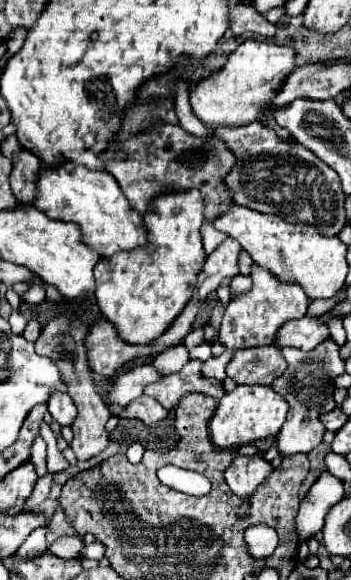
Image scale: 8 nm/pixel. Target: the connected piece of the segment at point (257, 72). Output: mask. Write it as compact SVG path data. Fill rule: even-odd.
M245 40L227 60L227 64L213 74L211 78L199 82L189 98L195 116L203 124L231 124L231 126L245 126L257 120L259 112L275 112L269 102L275 98L283 78L293 70L295 64L295 50L289 46L277 46L269 42Z

